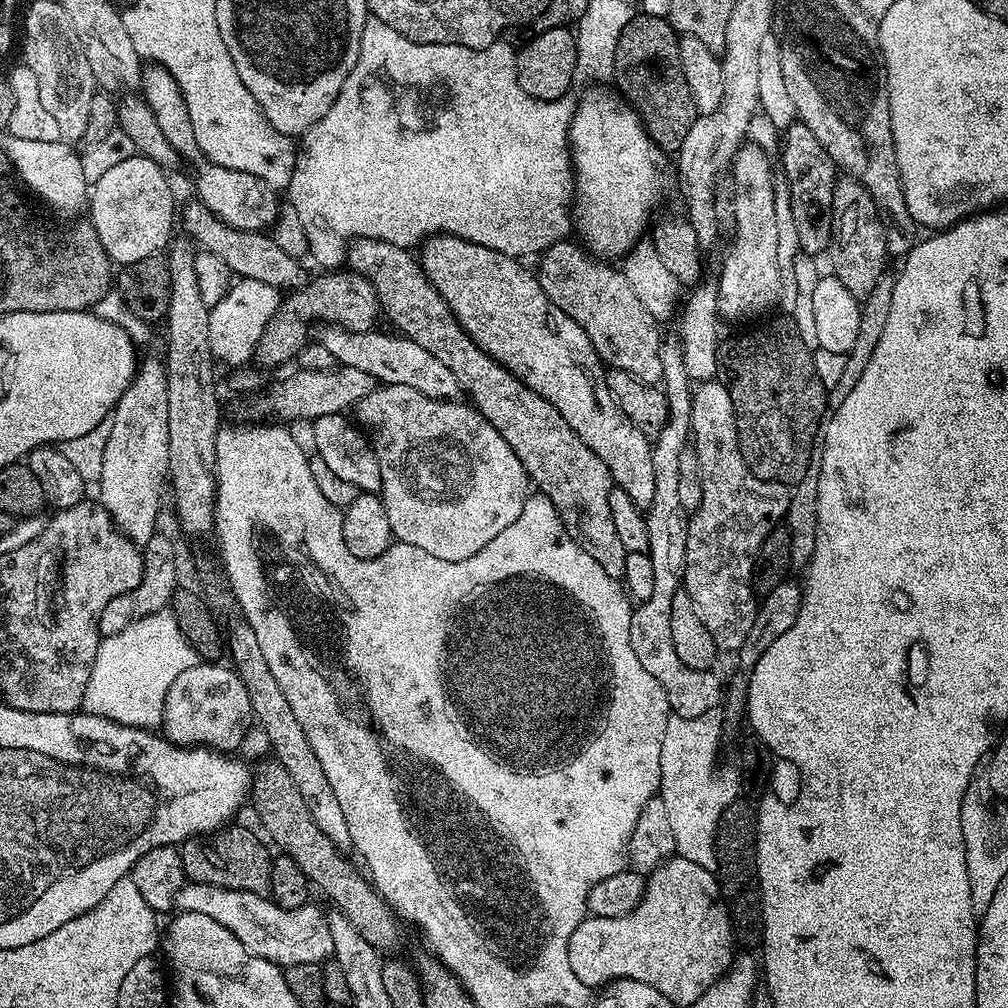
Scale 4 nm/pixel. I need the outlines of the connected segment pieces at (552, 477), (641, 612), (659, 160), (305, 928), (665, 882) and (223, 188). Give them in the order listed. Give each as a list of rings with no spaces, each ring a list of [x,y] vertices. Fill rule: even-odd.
[[[358,236],[348,245],[346,264],[374,286],[383,315],[389,316],[403,335],[418,342],[422,350],[430,350],[438,362],[443,362],[453,372],[476,411],[500,431],[514,454],[518,454],[529,481],[535,487],[537,484],[543,496],[554,502],[568,533],[594,562],[598,562],[598,566],[602,566],[602,570],[606,570],[606,574],[610,574],[610,578],[619,581],[626,570],[628,553],[618,539],[618,530],[614,530],[610,510],[610,490],[614,485],[606,462],[602,462],[602,458],[566,426],[566,418],[562,418],[542,394],[534,394],[534,390],[527,388],[513,372],[503,368],[469,338],[466,329],[454,318],[450,306],[446,306],[442,294],[438,294],[424,277],[419,259],[409,249],[369,236]]]
[[[665,339],[660,345],[664,378],[662,391],[668,399],[668,417],[652,440],[654,458],[654,502],[646,510],[648,521],[648,557],[654,562],[654,590],[650,598],[639,601],[630,618],[630,646],[638,654],[638,662],[658,678],[666,690],[668,707],[682,718],[698,718],[707,712],[717,711],[722,704],[722,688],[715,671],[694,670],[678,658],[674,638],[670,638],[670,618],[674,598],[682,590],[686,570],[686,538],[688,537],[689,512],[678,498],[678,462],[682,450],[689,447],[692,431],[692,394],[682,350],[675,339]]]
[[[596,88],[581,95],[568,131],[574,173],[574,228],[580,231],[583,247],[597,258],[620,258],[636,247],[653,219],[652,207],[659,202],[668,176],[669,157],[664,149],[652,141],[636,109],[612,92]]]
[[[188,882],[176,895],[175,907],[180,912],[206,914],[206,918],[214,918],[214,922],[226,926],[226,930],[230,930],[230,934],[250,950],[250,954],[266,958],[271,964],[287,966],[310,962],[323,965],[332,956],[330,926],[325,909],[315,908],[314,904],[309,902],[300,908],[286,910],[268,896]]]
[[[677,854],[658,865],[647,877],[642,902],[630,914],[616,918],[594,915],[585,918],[574,934],[570,934],[568,953],[574,974],[585,989],[599,989],[613,980],[637,980],[654,986],[654,990],[678,1006],[690,1006],[732,967],[732,932],[734,921],[713,869],[698,866],[690,862],[690,858]]]
[[[207,162],[196,172],[196,192],[201,204],[205,204],[218,218],[222,218],[232,228],[264,232],[276,223],[280,212],[281,201],[276,200],[277,189],[272,188],[262,178],[254,174],[246,174],[242,170],[230,170],[226,166],[218,166]]]

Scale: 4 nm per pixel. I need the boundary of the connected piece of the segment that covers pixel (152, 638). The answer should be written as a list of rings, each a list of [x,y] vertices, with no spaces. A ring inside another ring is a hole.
[[[170,612],[148,615],[118,634],[101,639],[90,670],[90,682],[86,682],[83,711],[131,728],[159,729],[163,722],[164,699],[171,683],[199,660]]]

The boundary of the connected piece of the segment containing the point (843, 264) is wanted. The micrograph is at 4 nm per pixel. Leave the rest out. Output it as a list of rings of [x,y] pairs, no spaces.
[[[847,174],[841,175],[834,186],[832,215],[834,239],[830,245],[831,256],[833,255],[831,271],[840,279],[842,286],[850,290],[850,294],[857,298],[868,296],[870,290],[874,290],[878,278],[885,275],[884,263],[889,263],[890,260],[886,234],[874,206],[874,198],[870,198],[862,182]]]

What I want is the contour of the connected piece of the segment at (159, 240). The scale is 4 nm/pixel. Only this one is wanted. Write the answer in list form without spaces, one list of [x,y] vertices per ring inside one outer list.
[[[139,154],[111,167],[91,185],[87,207],[92,208],[90,223],[102,246],[117,265],[142,262],[142,258],[163,253],[173,239],[172,223],[178,220],[178,204],[172,201],[165,169]]]

